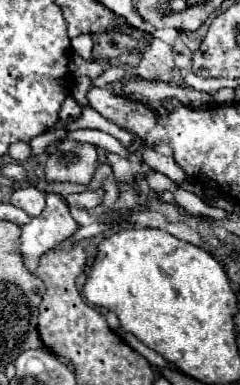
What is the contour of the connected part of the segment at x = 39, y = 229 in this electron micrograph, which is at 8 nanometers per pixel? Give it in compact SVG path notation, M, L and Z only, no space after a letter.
M46 194L46 208L40 216L22 226L18 252L22 256L40 258L60 242L70 238L78 230L78 224L70 216L68 204L58 194Z

